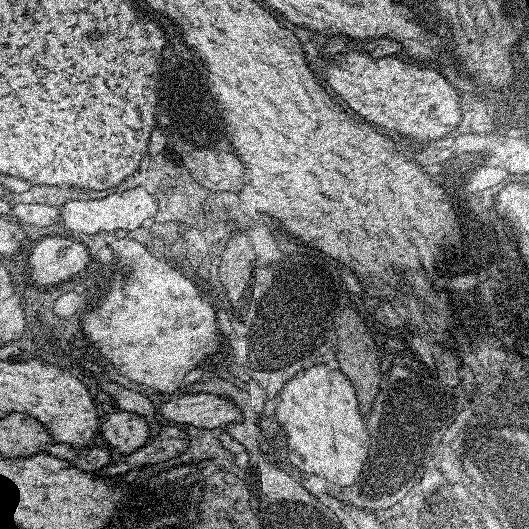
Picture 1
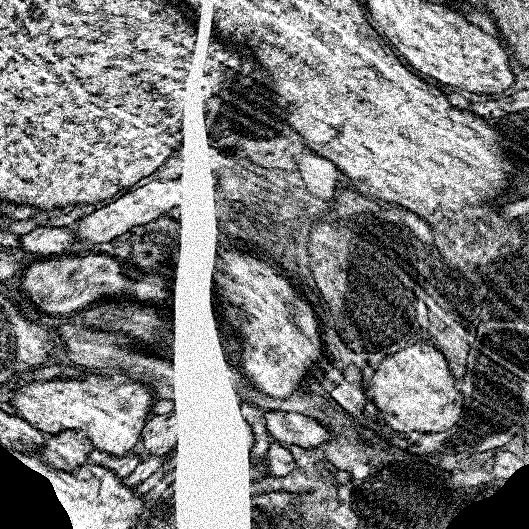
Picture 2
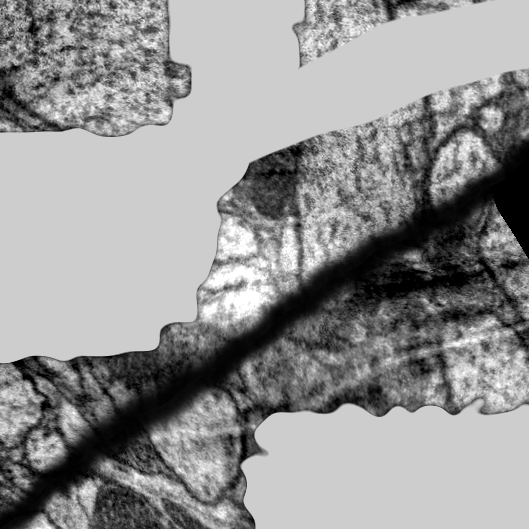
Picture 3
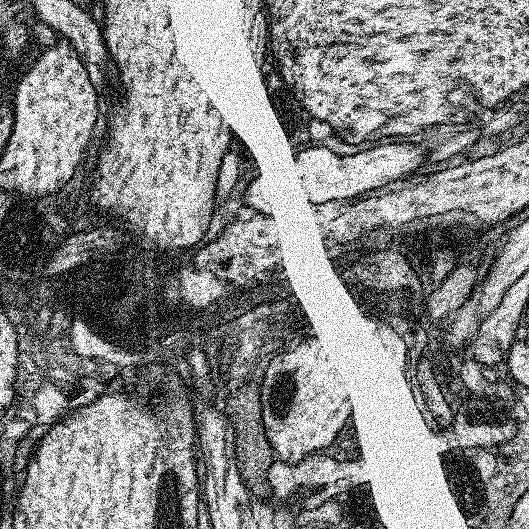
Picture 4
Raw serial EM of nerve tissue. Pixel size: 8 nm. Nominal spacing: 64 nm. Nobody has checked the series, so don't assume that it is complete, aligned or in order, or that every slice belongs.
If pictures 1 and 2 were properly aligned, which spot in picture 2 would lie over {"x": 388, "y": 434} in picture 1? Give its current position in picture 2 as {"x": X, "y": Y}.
{"x": 484, "y": 386}

